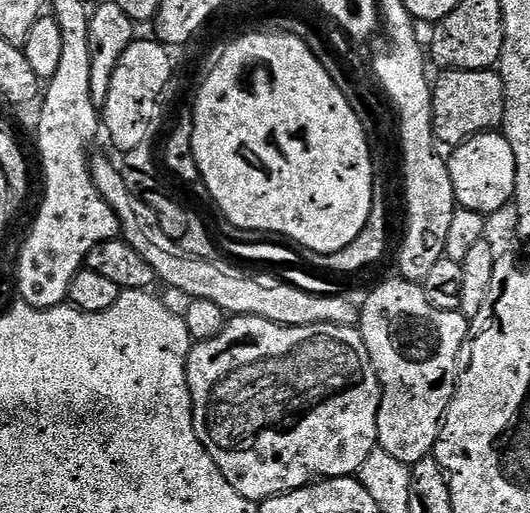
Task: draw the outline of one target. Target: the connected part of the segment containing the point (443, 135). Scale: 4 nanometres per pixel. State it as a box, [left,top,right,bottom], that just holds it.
[433,70,505,149]

